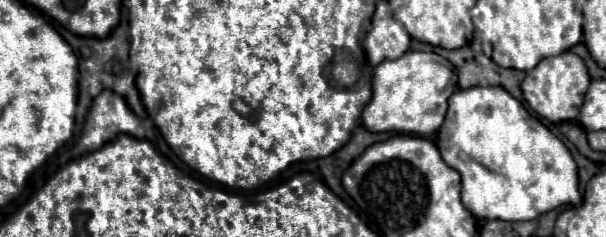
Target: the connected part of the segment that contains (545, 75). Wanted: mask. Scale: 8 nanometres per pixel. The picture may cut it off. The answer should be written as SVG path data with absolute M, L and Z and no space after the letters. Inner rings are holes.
M566 51L542 59L532 71L528 71L522 81L522 93L532 111L548 119L550 123L560 123L578 119L578 109L582 107L582 97L586 95L588 85L590 85L590 75L584 61L578 55Z

